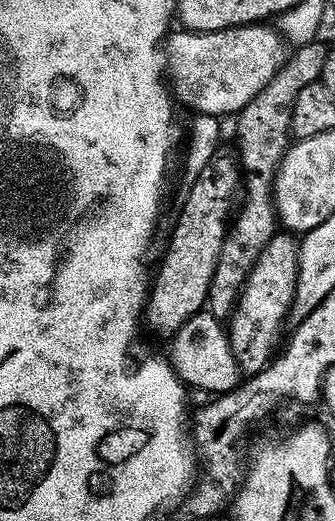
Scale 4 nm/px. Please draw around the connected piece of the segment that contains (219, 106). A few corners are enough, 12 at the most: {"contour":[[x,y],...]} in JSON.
{"contour":[[264,22],[169,31],[166,80],[231,117],[286,59]]}

